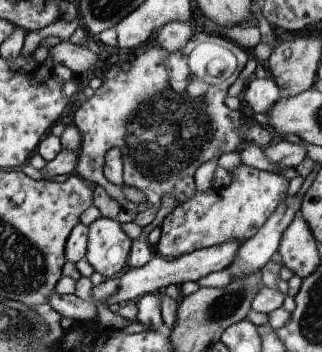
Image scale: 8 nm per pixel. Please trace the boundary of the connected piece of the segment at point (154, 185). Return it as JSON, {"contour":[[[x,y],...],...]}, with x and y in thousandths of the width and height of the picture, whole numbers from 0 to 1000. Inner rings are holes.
{"contour":[[[621,88],[596,97],[565,145],[522,151],[516,139],[481,128],[416,168],[404,202],[382,205],[366,185],[348,190],[289,270],[276,278],[252,278],[230,321],[230,355],[248,372],[255,395],[236,494],[280,526],[295,520],[323,531],[323,543],[363,571],[379,594],[398,599],[398,565],[382,551],[379,531],[335,514],[317,489],[329,435],[348,418],[360,418],[373,423],[382,457],[382,528],[438,543],[466,591],[497,599],[509,554],[534,554],[553,571],[553,582],[596,565],[609,548],[602,486],[615,480],[615,469],[652,452],[671,452],[696,435],[748,426],[761,409],[792,406],[820,426],[857,395],[854,378],[829,355],[764,355],[764,338],[752,332],[755,321],[745,310],[720,313],[696,298],[702,259],[745,219],[764,173],[770,173],[770,151],[758,136],[745,139],[739,128],[702,128],[702,108],[693,99],[646,99]],[[699,145],[733,162],[727,202],[720,202],[727,213],[714,224],[702,224],[702,176],[693,170]]]}

